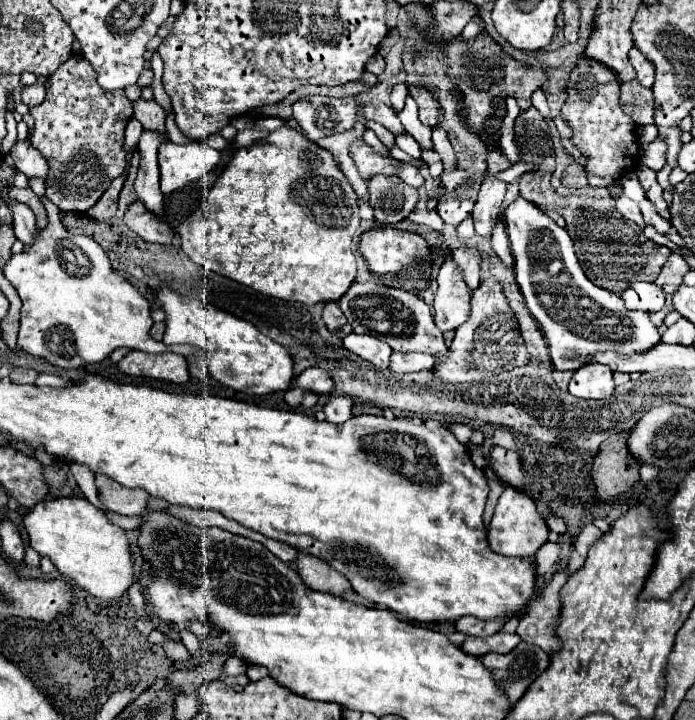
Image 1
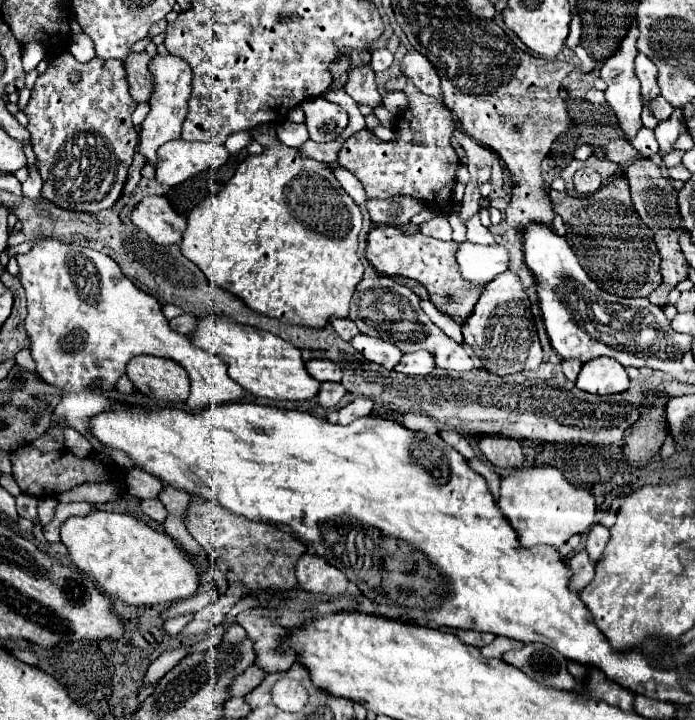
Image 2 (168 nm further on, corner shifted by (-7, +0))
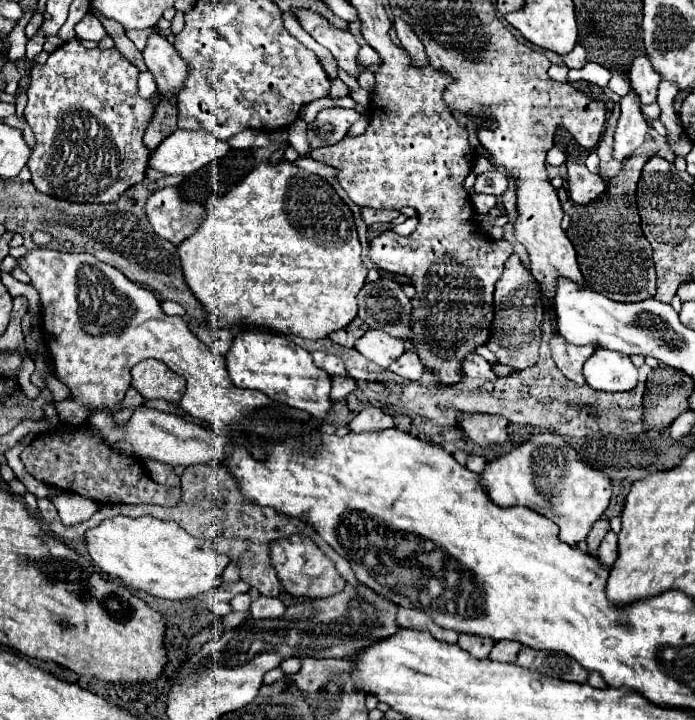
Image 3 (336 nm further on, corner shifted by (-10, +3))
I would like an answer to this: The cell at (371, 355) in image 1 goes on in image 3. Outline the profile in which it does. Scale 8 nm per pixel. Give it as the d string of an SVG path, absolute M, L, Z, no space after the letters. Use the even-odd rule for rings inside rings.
M368 329L368 333L364 333L364 337L360 337L360 341L356 341L354 347L366 359L370 359L372 363L384 369L390 367L390 363L394 363L406 351L406 345L402 339L390 337L388 333L378 329Z

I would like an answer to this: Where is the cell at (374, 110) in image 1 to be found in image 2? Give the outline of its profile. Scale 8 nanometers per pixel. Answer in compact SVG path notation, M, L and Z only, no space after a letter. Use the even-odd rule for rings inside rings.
M369 64L365 66L357 66L353 70L349 70L347 82L345 82L345 92L361 102L361 104L369 104L371 108L375 108L377 104L381 104L381 94L377 92L375 86L375 74L371 70Z

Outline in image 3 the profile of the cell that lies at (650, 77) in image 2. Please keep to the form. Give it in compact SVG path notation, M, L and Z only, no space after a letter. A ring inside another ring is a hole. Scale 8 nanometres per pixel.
M640 55L640 57L634 59L628 77L630 77L632 89L636 89L636 93L640 95L640 101L644 105L656 101L658 85L660 85L660 75L652 69L652 65L650 65L646 55Z

